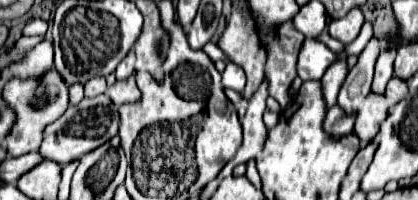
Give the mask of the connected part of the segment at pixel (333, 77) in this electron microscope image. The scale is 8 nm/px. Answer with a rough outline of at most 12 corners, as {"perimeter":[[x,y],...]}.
{"perimeter":[[337,62],[321,78],[327,110],[347,76],[347,62]]}

